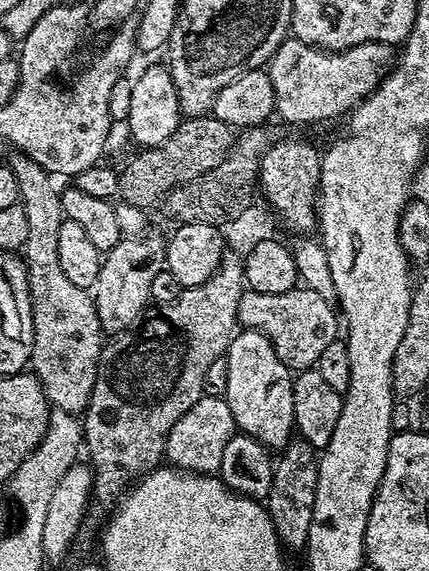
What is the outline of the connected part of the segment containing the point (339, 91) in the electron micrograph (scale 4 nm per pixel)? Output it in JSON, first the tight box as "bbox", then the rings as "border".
{"bbox":[266,37,396,123],"border":[[[288,37],[276,49],[266,68],[275,94],[274,114],[287,123],[319,123],[322,119],[346,116],[360,100],[379,88],[396,55],[396,48],[389,43],[362,43],[344,51],[330,52]]]}

